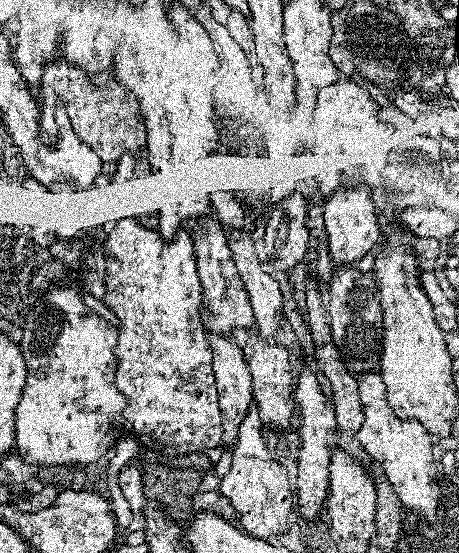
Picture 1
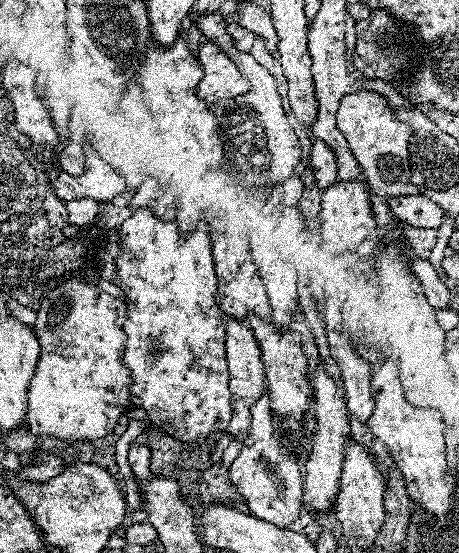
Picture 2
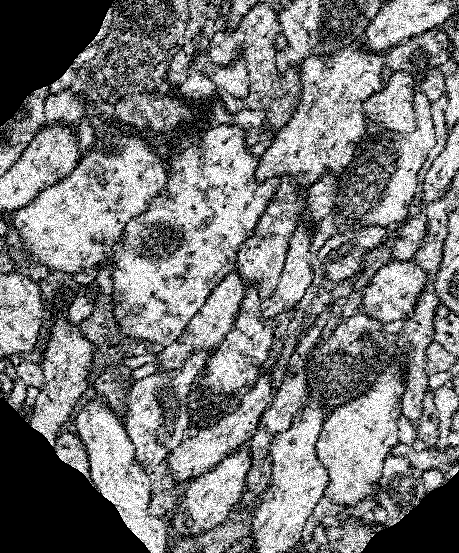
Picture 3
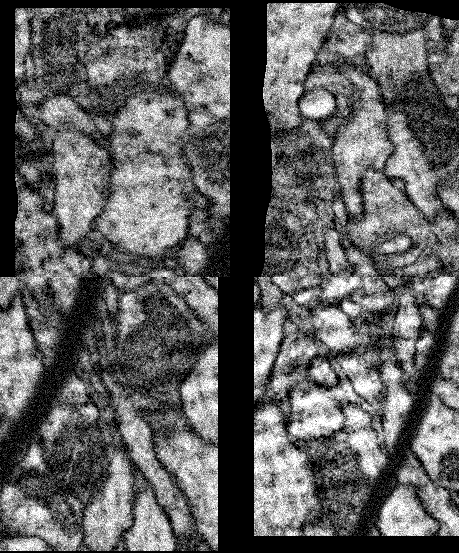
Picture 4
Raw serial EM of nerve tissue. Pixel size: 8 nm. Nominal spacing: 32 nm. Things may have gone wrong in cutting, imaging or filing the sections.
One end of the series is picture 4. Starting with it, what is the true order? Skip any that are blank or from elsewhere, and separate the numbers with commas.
4, 3, 2, 1

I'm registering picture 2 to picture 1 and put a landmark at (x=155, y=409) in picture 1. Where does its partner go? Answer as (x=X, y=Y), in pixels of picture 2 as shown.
(x=165, y=386)

